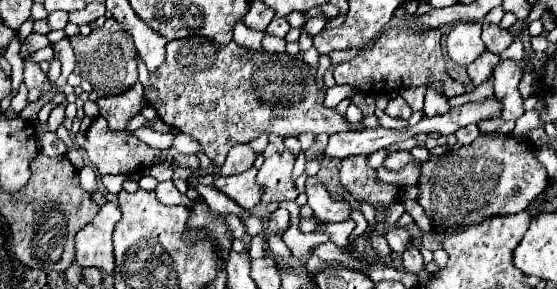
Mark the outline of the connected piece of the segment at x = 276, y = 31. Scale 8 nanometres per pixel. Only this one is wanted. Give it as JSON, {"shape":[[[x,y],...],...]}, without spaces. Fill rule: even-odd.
{"shape":[[[274,19],[274,21],[268,25],[266,31],[272,33],[272,35],[276,35],[276,37],[284,37],[284,35],[290,31],[290,25],[288,25],[286,19]]]}

